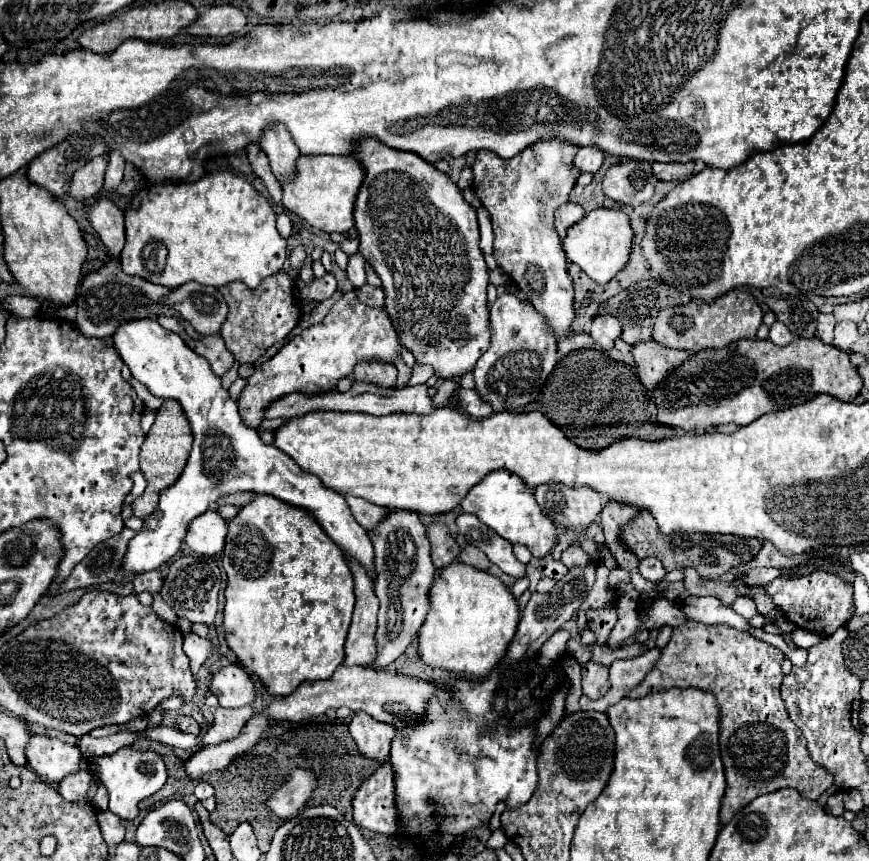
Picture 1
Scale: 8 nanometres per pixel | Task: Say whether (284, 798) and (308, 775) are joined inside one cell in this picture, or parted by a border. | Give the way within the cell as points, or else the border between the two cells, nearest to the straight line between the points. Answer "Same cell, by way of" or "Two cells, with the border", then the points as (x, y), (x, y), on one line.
Same cell, by way of (294, 785)

